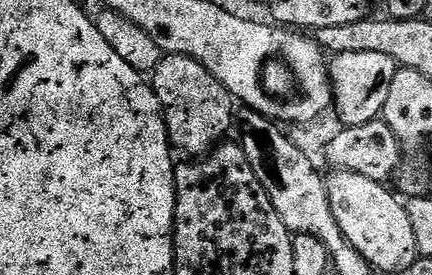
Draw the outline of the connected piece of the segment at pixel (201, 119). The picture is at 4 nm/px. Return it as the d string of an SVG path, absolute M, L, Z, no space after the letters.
M163 55L159 64L152 71L152 87L156 98L162 107L162 116L166 120L166 129L170 135L170 143L179 153L183 152L186 158L201 158L215 146L223 143L230 132L230 127L235 127L236 101L234 95L220 83L217 78L200 62L196 62L190 56Z

